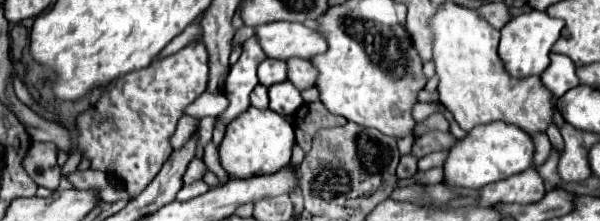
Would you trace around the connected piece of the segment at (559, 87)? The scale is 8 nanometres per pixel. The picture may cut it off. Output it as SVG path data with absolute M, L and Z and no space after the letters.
M551 54L551 64L545 70L545 76L541 76L541 80L543 78L545 78L545 88L555 98L561 98L567 90L579 84L579 78L575 74L575 64L571 62L571 58L563 54Z

